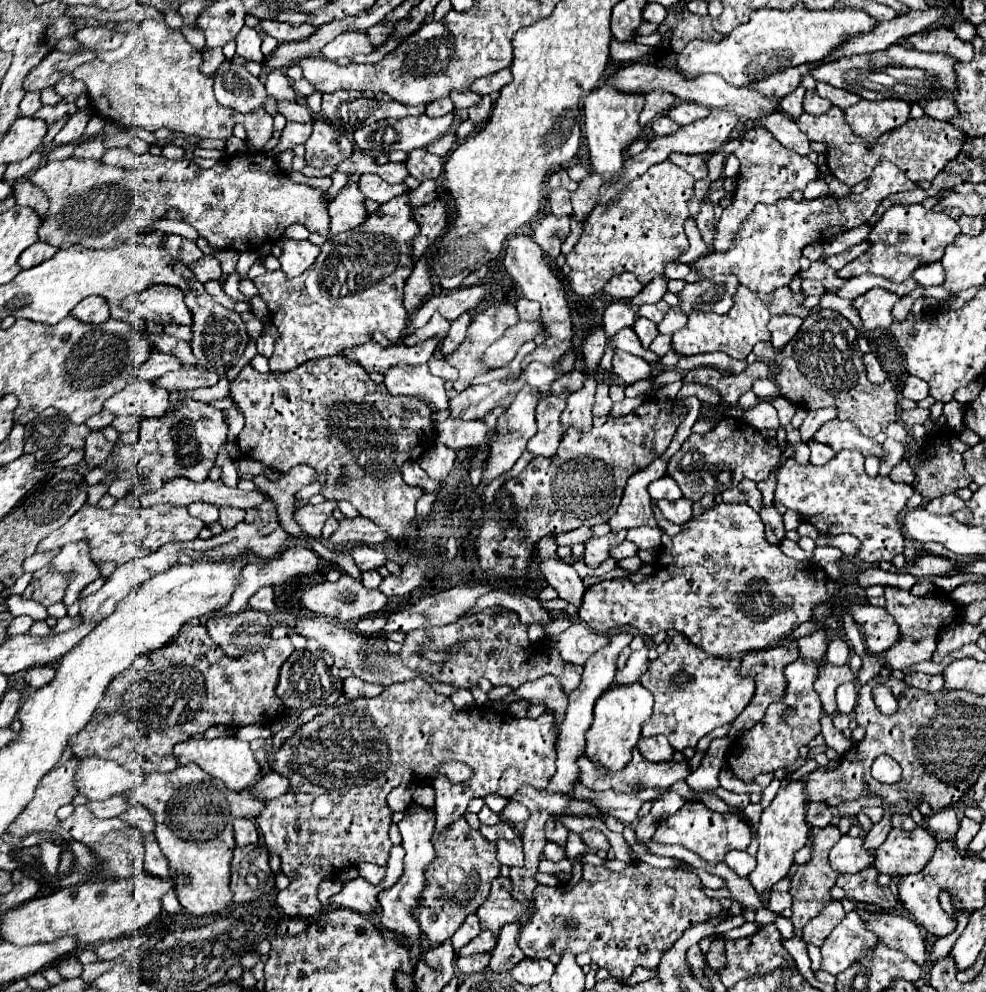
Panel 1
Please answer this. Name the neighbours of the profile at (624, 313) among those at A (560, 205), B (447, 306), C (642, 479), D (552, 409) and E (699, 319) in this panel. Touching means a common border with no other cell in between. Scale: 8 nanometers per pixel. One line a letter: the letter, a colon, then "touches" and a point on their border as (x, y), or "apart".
A: apart
B: apart
C: apart
D: apart
E: apart

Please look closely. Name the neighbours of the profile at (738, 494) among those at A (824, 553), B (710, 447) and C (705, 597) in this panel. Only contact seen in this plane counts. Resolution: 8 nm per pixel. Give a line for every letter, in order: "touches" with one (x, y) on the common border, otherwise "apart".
A: apart
B: touches (739, 483)
C: touches (741, 503)

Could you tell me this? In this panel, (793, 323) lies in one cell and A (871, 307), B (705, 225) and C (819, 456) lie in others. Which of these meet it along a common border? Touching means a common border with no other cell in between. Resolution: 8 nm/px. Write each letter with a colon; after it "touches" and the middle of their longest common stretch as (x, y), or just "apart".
A: apart
B: apart
C: apart

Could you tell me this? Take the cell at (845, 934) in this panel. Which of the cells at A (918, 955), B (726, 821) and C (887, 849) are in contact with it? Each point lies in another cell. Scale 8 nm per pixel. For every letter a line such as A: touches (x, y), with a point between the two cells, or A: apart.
A: touches (868, 926)
B: apart
C: apart

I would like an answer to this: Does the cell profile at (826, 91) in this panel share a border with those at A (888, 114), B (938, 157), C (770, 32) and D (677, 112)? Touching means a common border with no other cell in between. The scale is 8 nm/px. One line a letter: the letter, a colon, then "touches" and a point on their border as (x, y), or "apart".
A: touches (852, 104)
B: touches (837, 106)
C: apart
D: apart

